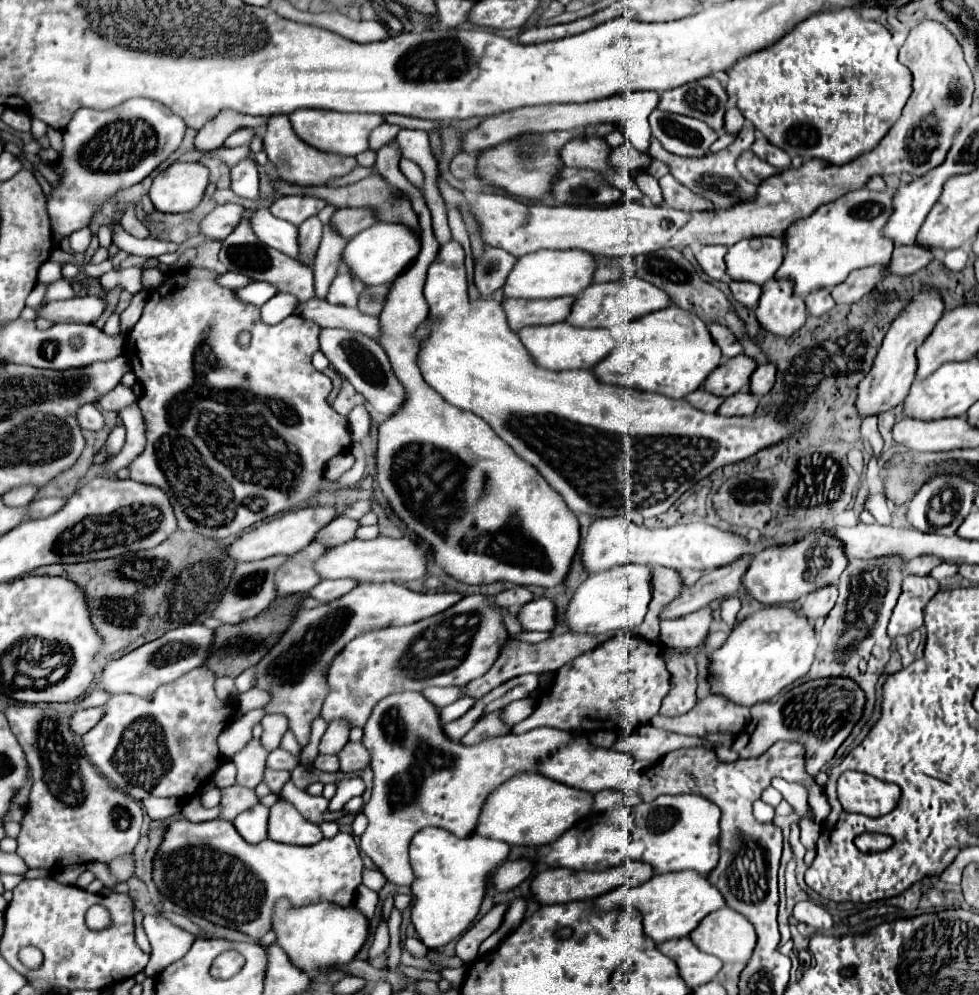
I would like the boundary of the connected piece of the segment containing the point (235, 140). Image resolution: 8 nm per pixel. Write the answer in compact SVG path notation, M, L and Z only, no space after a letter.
M237 130L229 140L225 140L225 146L243 146L249 144L253 138L253 130Z

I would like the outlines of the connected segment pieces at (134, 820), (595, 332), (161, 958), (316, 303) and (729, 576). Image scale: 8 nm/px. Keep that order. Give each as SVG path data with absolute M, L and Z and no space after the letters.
M8 705L5 716L27 754L33 788L21 820L17 854L29 868L57 870L69 864L105 862L131 852L139 842L143 810L131 796L113 788L75 742L69 722L51 706Z
M569 322L527 326L527 328L521 328L519 338L521 338L523 346L531 352L535 362L547 370L593 368L597 362L601 362L615 348L615 340L611 338L609 330L605 330L605 328L577 328L577 326L571 326Z
M161 912L145 914L143 928L151 942L151 960L143 972L151 978L161 974L167 966L181 959L181 956L185 956L185 952L189 952L191 944L195 942L193 934L175 926Z
M313 298L305 304L299 304L295 314L317 322L321 328L347 328L351 332L361 332L373 340L379 340L381 336L379 316L363 314L359 308L333 306L327 300Z
M737 560L737 564L729 564L729 568L707 572L695 586L685 588L685 592L677 600L673 600L673 604L669 604L661 620L685 616L689 612L695 612L707 606L713 600L721 600L737 594L741 586L741 576L745 574L747 564L749 560Z

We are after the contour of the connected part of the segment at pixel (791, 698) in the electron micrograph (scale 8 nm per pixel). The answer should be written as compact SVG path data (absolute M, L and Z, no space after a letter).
M845 676L837 678L817 678L805 684L791 688L785 694L779 694L779 700L759 702L751 708L751 720L747 728L735 738L733 748L741 758L761 756L777 740L801 740L807 748L809 772L819 772L837 752L837 748L847 740L853 726L863 716L865 692L861 686Z

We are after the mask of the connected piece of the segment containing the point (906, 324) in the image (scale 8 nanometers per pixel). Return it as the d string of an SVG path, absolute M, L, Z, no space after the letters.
M925 284L921 288L921 292L917 296L913 296L913 300L907 304L907 308L891 322L891 328L883 340L883 346L875 358L875 364L873 364L871 372L861 380L859 390L857 390L855 408L861 416L881 414L905 400L905 396L909 394L909 388L915 380L915 372L917 372L917 348L931 334L933 326L943 316L943 310L945 310L945 306L943 306L941 294Z

